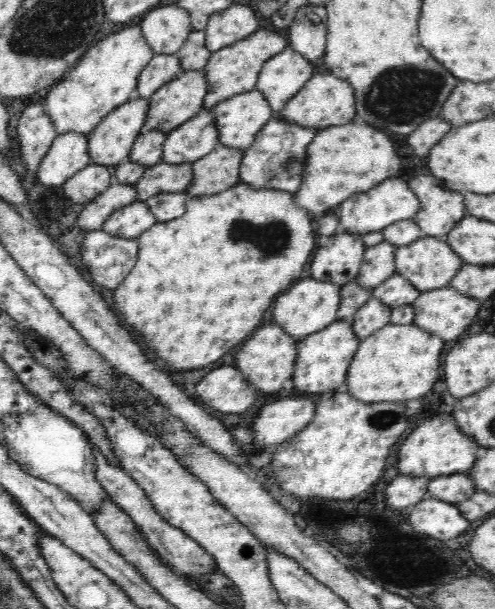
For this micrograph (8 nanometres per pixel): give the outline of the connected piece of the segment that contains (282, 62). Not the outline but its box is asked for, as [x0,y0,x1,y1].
[256,45,313,113]

